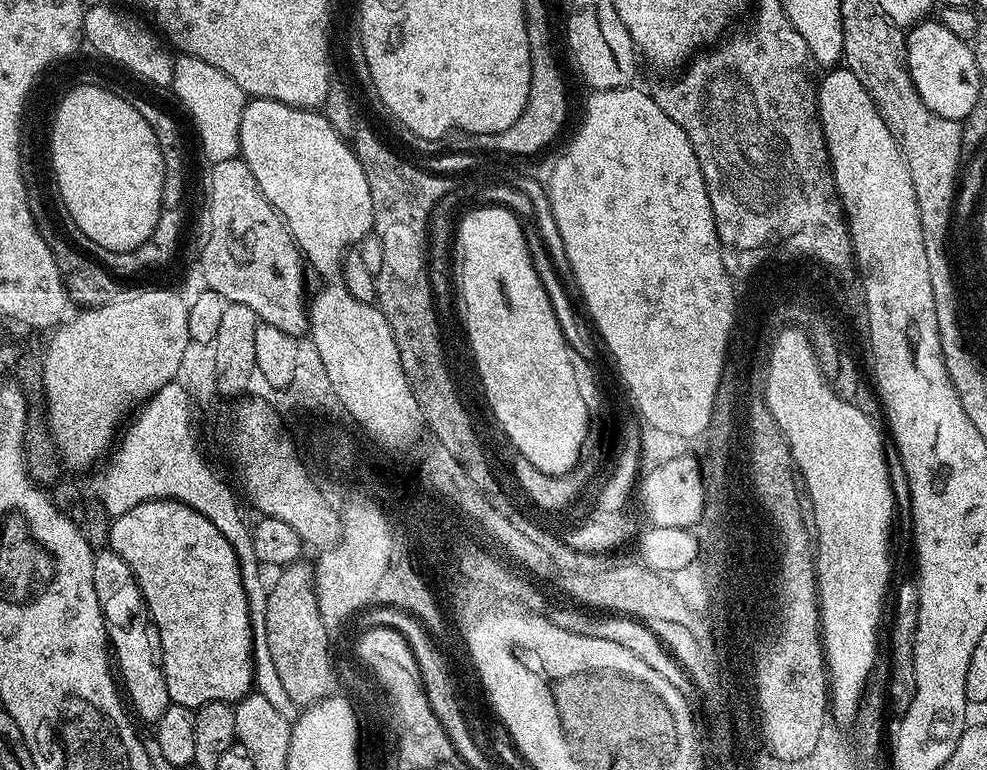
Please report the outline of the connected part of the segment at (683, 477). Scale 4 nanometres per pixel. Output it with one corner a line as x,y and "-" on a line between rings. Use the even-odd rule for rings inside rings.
688,455
674,456
647,470
641,475
636,489
636,502
638,502
650,520
656,527
680,527
689,529
698,520
701,521
705,508
705,481
703,473
698,470
697,460

